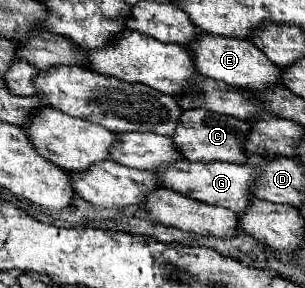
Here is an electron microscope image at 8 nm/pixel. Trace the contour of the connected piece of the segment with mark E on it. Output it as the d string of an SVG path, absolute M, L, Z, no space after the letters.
M198 33L198 37L190 45L186 45L186 49L192 53L194 69L204 77L224 81L228 85L242 87L242 89L264 89L266 85L280 83L280 69L276 69L276 65L268 61L264 53L246 39Z

